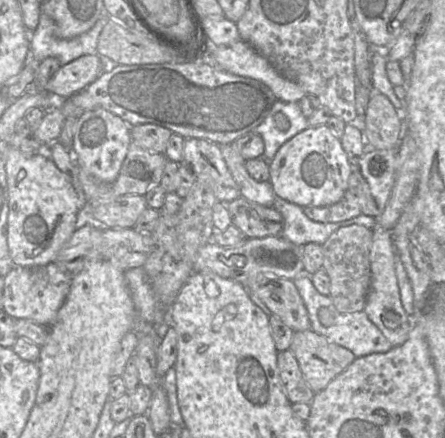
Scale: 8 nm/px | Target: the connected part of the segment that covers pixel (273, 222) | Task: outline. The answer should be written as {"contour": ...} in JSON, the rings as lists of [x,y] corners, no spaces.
{"contour":[[[239,197],[226,204],[232,225],[246,238],[281,236],[283,217],[274,207],[265,207]]]}

